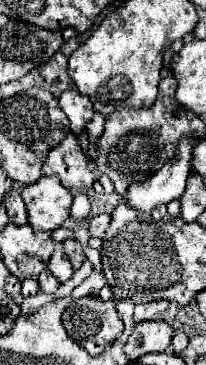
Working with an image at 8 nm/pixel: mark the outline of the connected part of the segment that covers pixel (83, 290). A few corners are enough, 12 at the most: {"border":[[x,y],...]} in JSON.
{"border":[[93,272],[71,292],[73,300],[97,296],[105,284],[101,272]]}

